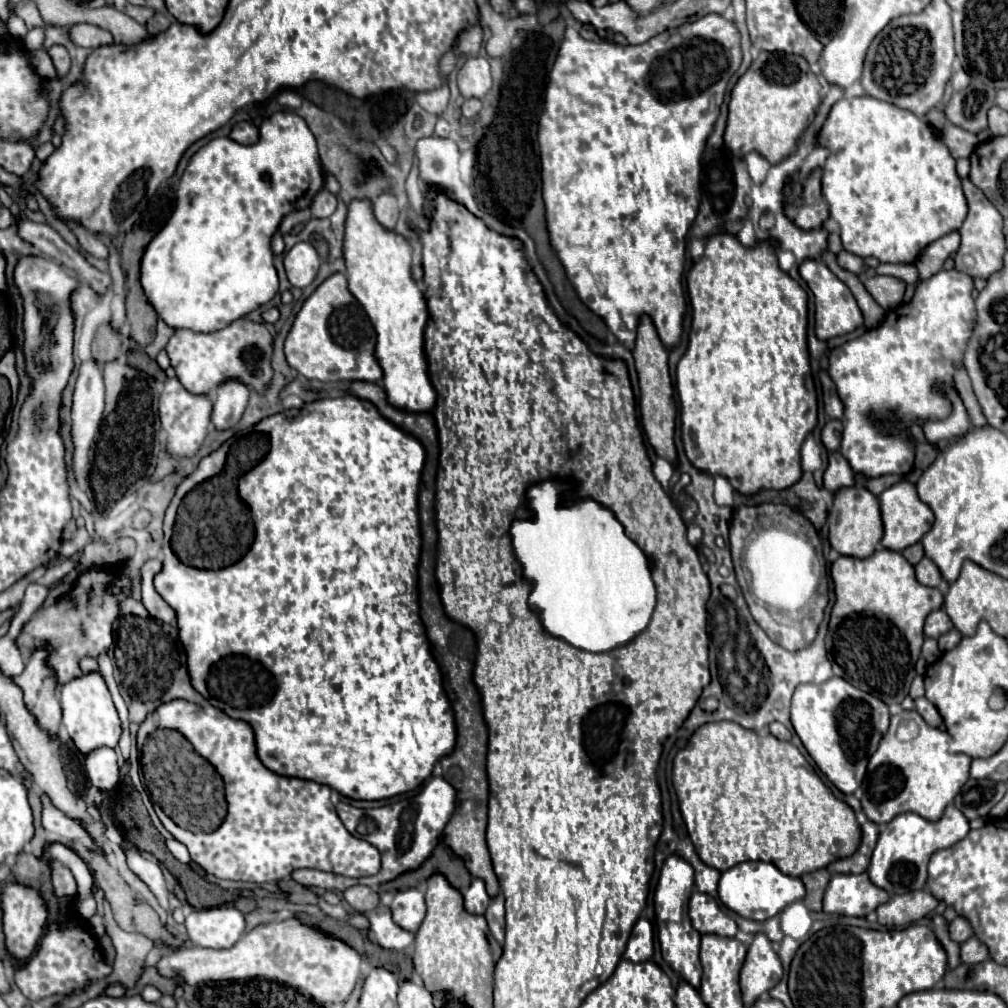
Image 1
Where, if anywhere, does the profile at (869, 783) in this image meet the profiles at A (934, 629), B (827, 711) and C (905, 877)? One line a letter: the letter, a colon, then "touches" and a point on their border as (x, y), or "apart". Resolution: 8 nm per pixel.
A: apart
B: touches (875, 751)
C: touches (919, 815)

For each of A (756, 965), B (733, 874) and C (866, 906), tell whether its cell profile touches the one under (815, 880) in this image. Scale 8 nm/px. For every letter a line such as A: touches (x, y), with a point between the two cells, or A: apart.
A: apart
B: touches (804, 887)
C: touches (824, 892)

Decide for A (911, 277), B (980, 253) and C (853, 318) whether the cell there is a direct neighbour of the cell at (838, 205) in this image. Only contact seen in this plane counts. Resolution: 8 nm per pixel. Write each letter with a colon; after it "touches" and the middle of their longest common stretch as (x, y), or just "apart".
A: touches (898, 262)
B: touches (966, 204)
C: apart

